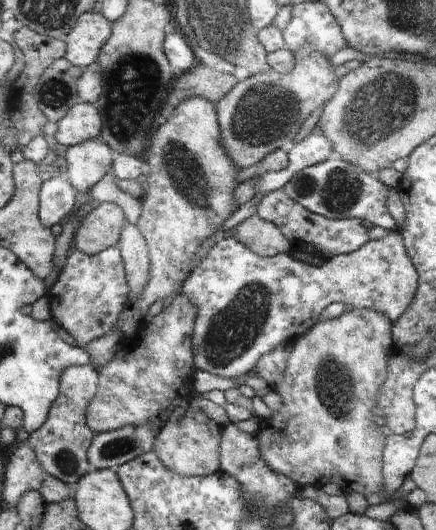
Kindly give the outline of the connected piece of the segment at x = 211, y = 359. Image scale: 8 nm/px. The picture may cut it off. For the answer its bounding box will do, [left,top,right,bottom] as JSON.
[181,231,419,378]

